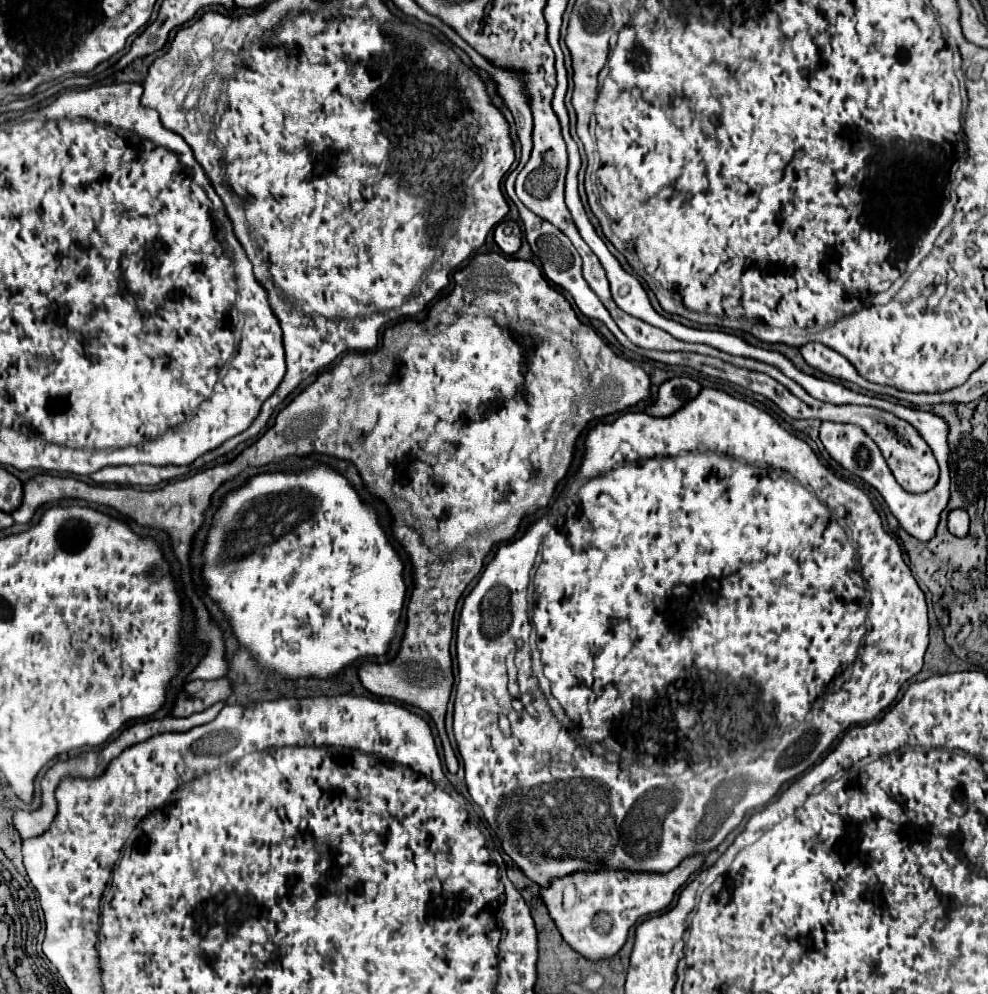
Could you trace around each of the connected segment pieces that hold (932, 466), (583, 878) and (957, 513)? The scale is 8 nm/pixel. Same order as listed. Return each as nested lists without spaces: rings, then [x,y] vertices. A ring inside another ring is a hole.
[[[859,407],[859,427],[867,431],[867,437],[871,437],[877,443],[893,477],[905,491],[923,493],[935,485],[935,481],[939,479],[939,465],[929,445],[919,437],[919,433],[907,421],[901,421],[895,415],[875,407]]]
[[[695,855],[695,857],[691,857],[689,861],[683,861],[683,865],[675,867],[671,873],[665,873],[665,875],[659,875],[659,873],[575,873],[575,877],[555,879],[549,889],[541,889],[541,897],[543,897],[543,901],[549,909],[549,915],[557,923],[563,939],[575,951],[579,951],[587,959],[607,959],[607,957],[613,957],[623,947],[623,943],[627,941],[629,927],[633,927],[637,919],[641,919],[645,915],[659,913],[661,909],[665,909],[671,903],[675,891],[689,879],[689,875],[695,869],[699,869],[701,863],[703,863],[703,857]],[[601,913],[611,917],[609,933],[599,933],[595,929],[595,917],[601,915]]]
[[[953,509],[947,517],[947,527],[955,537],[965,537],[969,529],[969,515],[965,509]]]

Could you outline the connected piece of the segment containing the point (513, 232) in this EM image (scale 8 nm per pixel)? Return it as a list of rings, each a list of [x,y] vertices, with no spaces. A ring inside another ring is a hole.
[[[501,221],[495,229],[495,243],[503,253],[515,255],[521,247],[521,229],[515,221]]]

